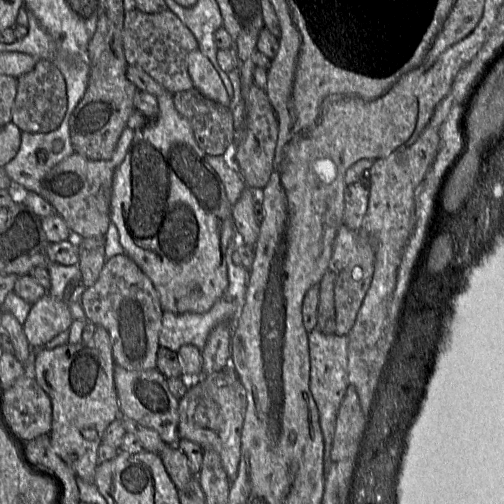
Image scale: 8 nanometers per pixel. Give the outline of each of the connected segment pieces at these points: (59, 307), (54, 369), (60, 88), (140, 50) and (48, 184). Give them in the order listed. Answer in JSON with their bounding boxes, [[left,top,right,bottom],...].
[[23,295,73,349],[35,326,120,484],[11,58,67,133],[122,8,198,94],[41,153,115,238]]

